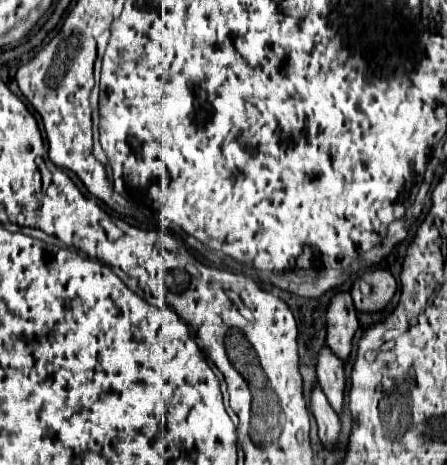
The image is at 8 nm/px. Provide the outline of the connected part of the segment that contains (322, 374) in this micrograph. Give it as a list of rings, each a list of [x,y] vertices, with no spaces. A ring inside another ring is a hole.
[[[327,346],[319,352],[317,378],[331,408],[337,414],[341,414],[343,402],[345,402],[345,384],[347,384],[345,370],[343,370],[343,362],[337,360],[337,356],[333,356],[333,352]]]

